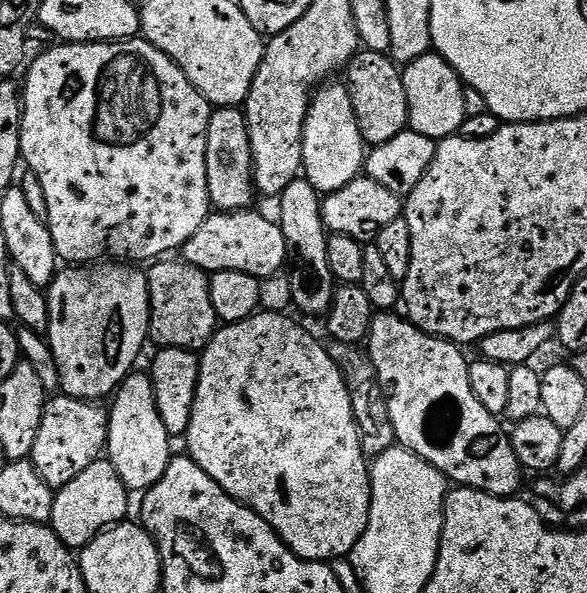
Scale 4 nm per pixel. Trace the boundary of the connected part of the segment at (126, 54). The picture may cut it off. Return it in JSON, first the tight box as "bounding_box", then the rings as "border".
{"bounding_box":[19,37,213,265],"border":[[[142,37],[114,43],[68,43],[55,45],[44,55],[39,55],[27,71],[27,80],[21,83],[23,120],[19,126],[19,153],[26,170],[41,181],[45,189],[47,218],[51,228],[53,245],[60,260],[67,265],[99,265],[104,261],[122,261],[127,265],[143,265],[160,257],[178,252],[201,229],[201,225],[212,214],[211,198],[207,188],[207,130],[213,110],[212,104],[185,77],[183,70],[165,53],[161,53],[152,43]]]}

